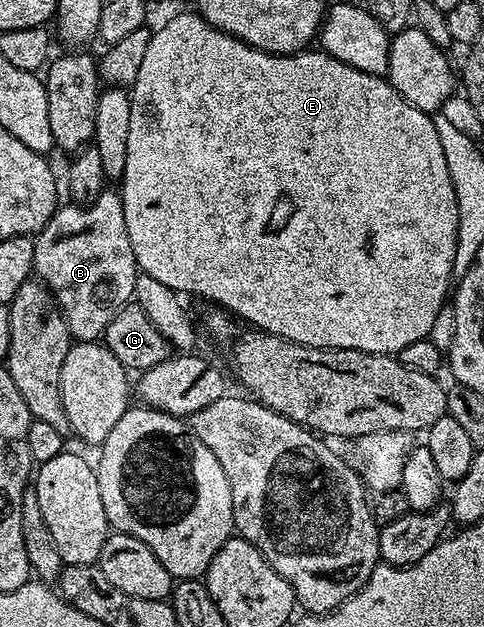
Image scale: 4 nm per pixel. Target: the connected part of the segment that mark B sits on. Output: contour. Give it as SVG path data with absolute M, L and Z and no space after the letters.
M107 188L91 206L59 205L41 232L34 238L34 274L53 294L58 307L66 317L70 337L74 342L96 342L105 335L112 316L120 308L131 305L134 289L138 286L140 271L128 240L128 224L124 224L122 196L117 189Z

